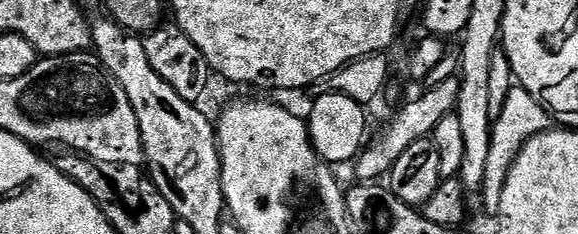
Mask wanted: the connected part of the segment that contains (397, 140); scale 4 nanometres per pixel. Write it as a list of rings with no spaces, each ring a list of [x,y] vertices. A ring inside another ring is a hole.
[[[446,79],[441,85],[433,85],[423,89],[423,92],[415,100],[405,104],[390,121],[382,137],[377,138],[373,143],[368,142],[360,151],[353,168],[363,183],[373,183],[381,176],[383,178],[390,172],[391,167],[397,159],[405,153],[405,149],[417,140],[430,136],[438,125],[439,121],[449,114],[452,114],[459,101],[459,79]]]

